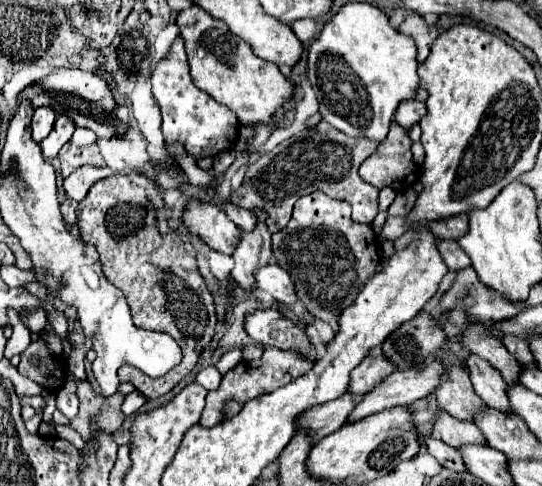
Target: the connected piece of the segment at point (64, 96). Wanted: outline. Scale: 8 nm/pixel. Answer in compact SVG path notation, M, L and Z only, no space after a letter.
M59 68L57 72L47 74L41 80L37 80L35 84L27 86L17 96L17 106L21 104L21 100L29 100L33 108L51 106L55 110L55 114L71 118L75 126L89 128L97 136L103 136L103 138L113 138L115 136L115 126L117 126L115 100L113 100L113 94L109 92L109 86L105 84L105 80L101 80L95 74L75 70L75 68Z

